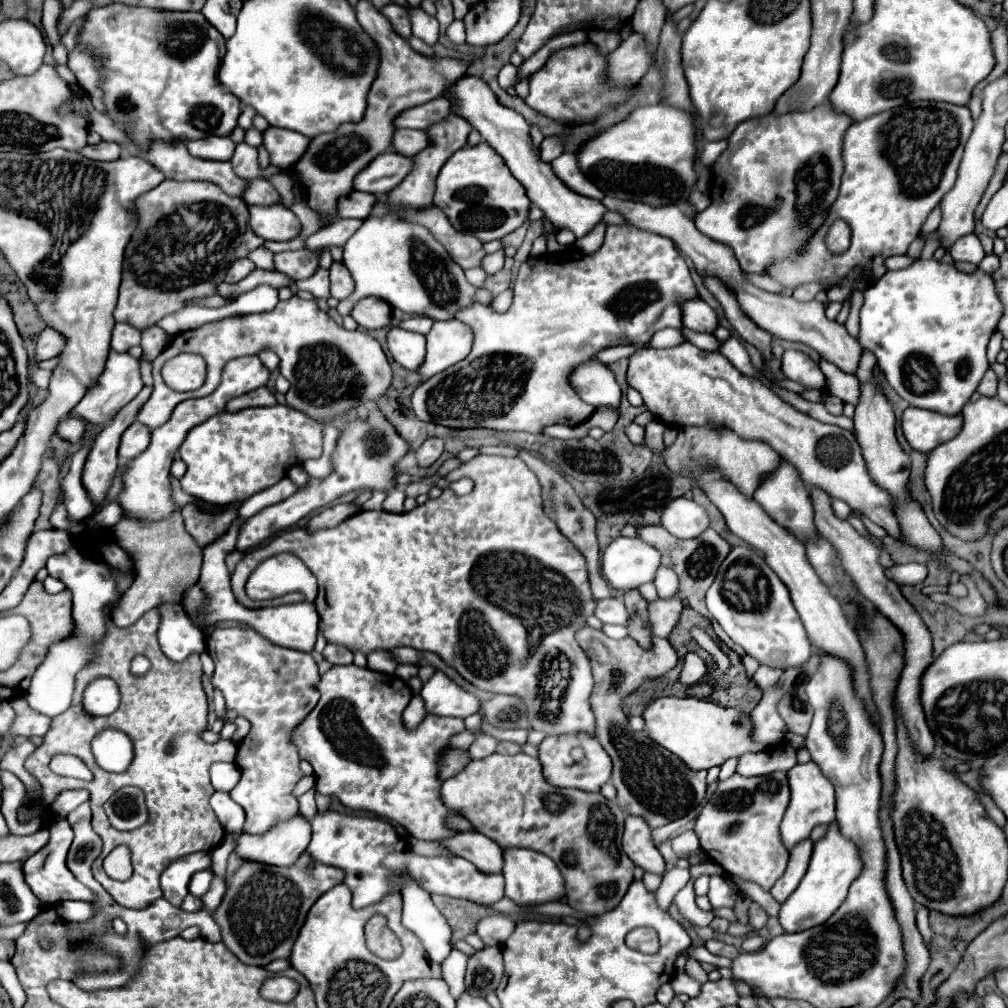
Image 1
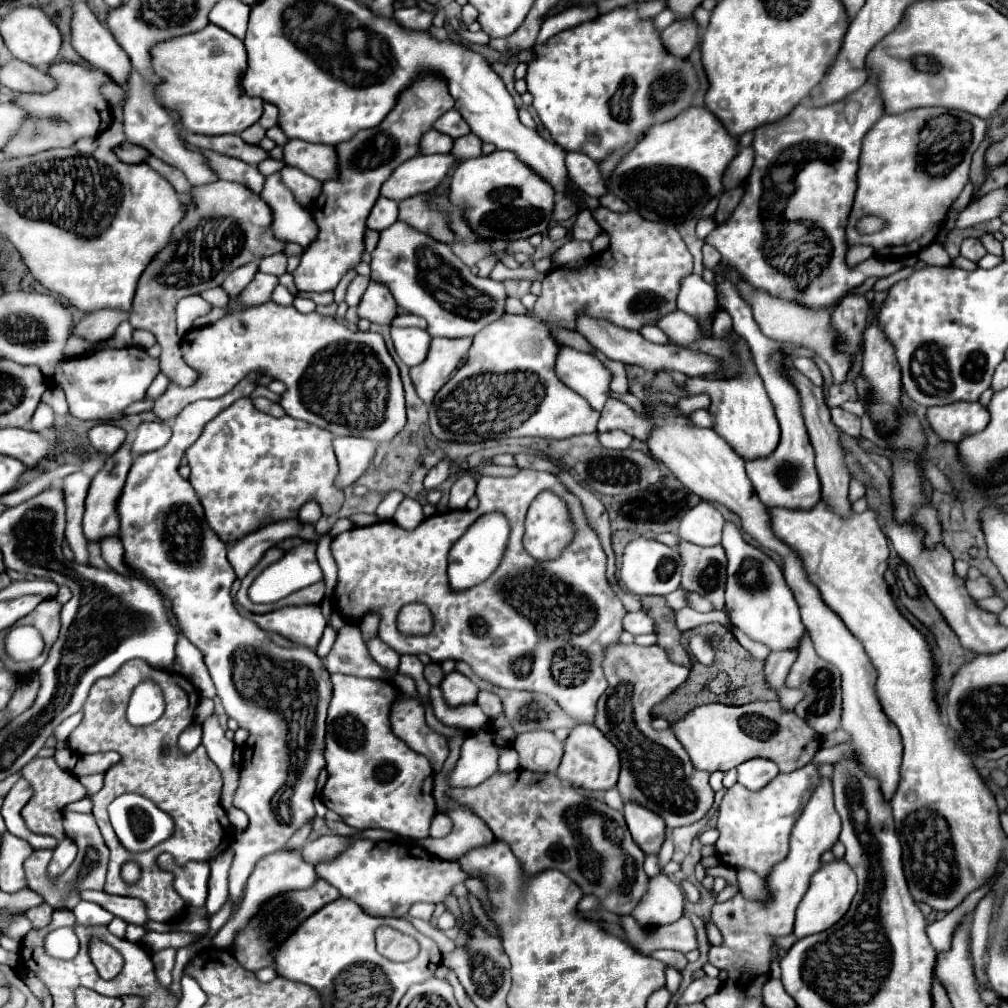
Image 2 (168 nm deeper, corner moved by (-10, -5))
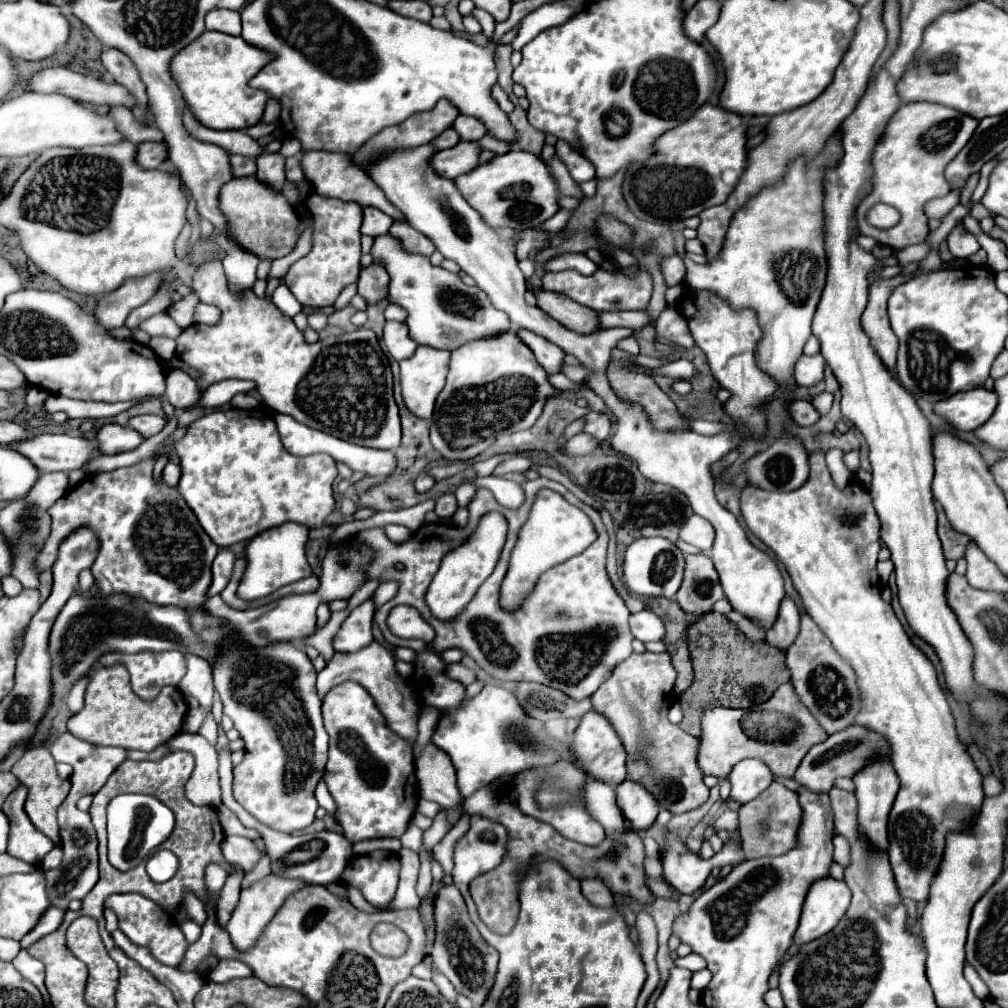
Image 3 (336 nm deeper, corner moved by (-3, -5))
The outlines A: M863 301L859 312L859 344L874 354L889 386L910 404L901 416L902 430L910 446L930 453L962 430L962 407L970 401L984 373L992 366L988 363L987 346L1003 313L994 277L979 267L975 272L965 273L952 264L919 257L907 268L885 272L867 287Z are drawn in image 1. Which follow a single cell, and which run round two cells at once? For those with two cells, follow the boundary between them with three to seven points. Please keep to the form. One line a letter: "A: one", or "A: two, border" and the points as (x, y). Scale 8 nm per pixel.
A: two, border (910, 406), (923, 407), (947, 414), (961, 413)

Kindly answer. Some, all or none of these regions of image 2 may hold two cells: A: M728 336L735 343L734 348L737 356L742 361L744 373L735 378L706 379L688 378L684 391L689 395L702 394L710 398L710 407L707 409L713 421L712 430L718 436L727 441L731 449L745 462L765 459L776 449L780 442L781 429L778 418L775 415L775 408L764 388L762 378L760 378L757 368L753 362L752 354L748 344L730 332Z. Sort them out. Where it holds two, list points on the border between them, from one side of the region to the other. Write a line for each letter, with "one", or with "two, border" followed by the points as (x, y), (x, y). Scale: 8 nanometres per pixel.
A: one

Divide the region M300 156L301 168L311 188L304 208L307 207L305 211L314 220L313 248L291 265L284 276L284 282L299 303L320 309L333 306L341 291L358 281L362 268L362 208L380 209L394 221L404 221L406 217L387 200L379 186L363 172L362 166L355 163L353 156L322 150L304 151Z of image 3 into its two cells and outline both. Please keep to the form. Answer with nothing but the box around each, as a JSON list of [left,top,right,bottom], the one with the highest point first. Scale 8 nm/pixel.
[[300,150,406,221],[284,194,362,309]]

